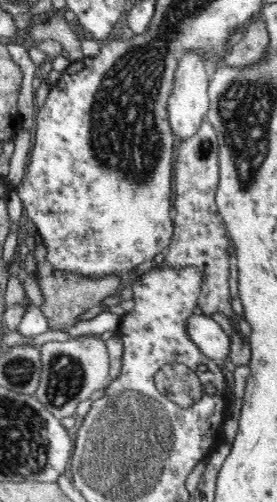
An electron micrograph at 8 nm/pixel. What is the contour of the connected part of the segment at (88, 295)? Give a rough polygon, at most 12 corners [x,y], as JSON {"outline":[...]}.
{"outline":[[34,246],[50,330],[122,290],[122,278],[84,280],[52,268],[46,246]]}

